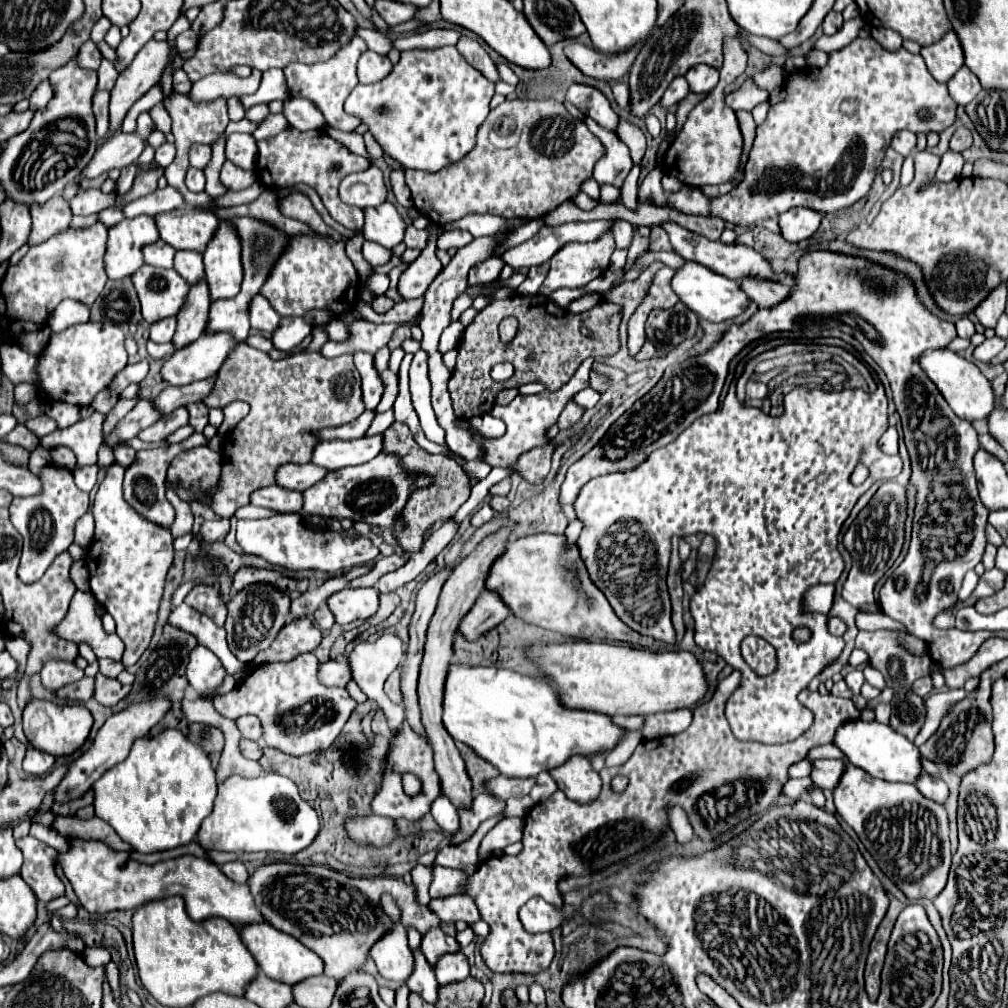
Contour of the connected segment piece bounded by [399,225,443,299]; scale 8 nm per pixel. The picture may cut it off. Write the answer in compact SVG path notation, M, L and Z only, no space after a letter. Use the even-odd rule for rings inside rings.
M429 227L431 233L431 241L429 245L421 251L421 255L407 267L407 271L401 275L399 279L399 295L403 299L415 299L415 297L423 297L427 287L433 283L433 279L441 273L443 265L441 261L435 257L435 231L437 227Z

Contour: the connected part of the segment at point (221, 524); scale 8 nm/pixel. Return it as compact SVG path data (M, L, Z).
M221 519L221 521L205 521L199 533L199 541L205 539L205 543L213 543L217 539L223 539L229 531L229 519Z

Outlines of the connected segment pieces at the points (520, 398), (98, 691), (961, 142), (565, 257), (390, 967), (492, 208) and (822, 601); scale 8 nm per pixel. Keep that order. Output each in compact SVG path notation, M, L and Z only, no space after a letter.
M589 357L579 369L577 373L571 377L569 383L565 383L559 391L543 391L537 395L517 395L509 405L495 405L491 409L491 415L497 419L503 419L507 425L507 433L505 433L505 451L519 451L525 453L537 445L545 445L545 429L549 425L553 425L561 413L561 409L567 405L569 399L575 397L575 393L579 393L587 383L589 383L589 369L593 365L593 357Z
M101 673L95 675L95 699L101 703L101 705L107 705L107 707L113 707L117 705L123 697L127 697L131 691L131 685L121 685L117 679L109 679Z
M961 127L961 129L957 129L957 131L955 131L955 135L951 137L949 147L951 147L951 151L961 153L961 151L969 149L969 147L971 147L971 143L973 143L973 135L971 135L971 131L969 131L969 129L965 129L965 127Z
M611 233L593 241L593 245L565 245L551 261L547 279L543 281L539 295L551 295L559 287L579 287L579 283L591 281L591 267L599 267L599 255L611 255Z
M389 893L381 897L383 911L391 917L393 927L375 941L369 955L373 957L379 973L389 981L403 983L413 971L413 953L407 945L407 931L399 919L399 907Z
M547 99L547 101L509 101L509 113L507 103L501 105L495 113L509 115L511 119L521 121L521 143L511 149L495 149L495 145L489 141L489 131L493 119L487 119L481 125L481 131L477 135L477 147L465 161L459 161L457 165L449 165L449 169L443 169L441 173L425 173L407 169L405 181L413 193L413 205L419 207L419 213L433 219L437 225L447 225L453 221L459 221L461 217L469 213L491 213L505 219L541 219L543 215L557 209L563 201L575 197L581 191L581 183L593 177L595 163L605 155L603 143L587 129L587 125L581 119L575 119L567 113L563 103Z
M813 585L811 589L807 589L803 605L807 611L829 613L833 605L833 595L835 595L835 585Z

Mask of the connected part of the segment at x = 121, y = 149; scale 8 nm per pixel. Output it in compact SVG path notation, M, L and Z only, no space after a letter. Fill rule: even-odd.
M147 111L141 113L137 119L137 131L131 135L119 133L117 137L105 141L97 149L97 153L93 155L89 165L75 177L73 185L81 185L83 179L95 179L101 173L107 173L111 169L123 169L123 167L135 163L137 157L141 155L141 151L145 149L145 141L153 129L155 129L155 123L149 117L149 113Z

